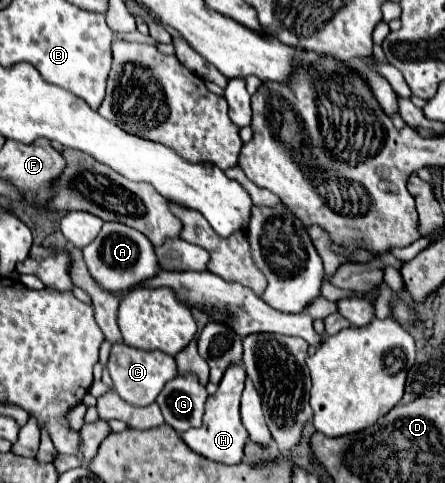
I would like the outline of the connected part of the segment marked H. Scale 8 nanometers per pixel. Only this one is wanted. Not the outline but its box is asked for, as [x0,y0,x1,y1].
[182,363,248,465]

